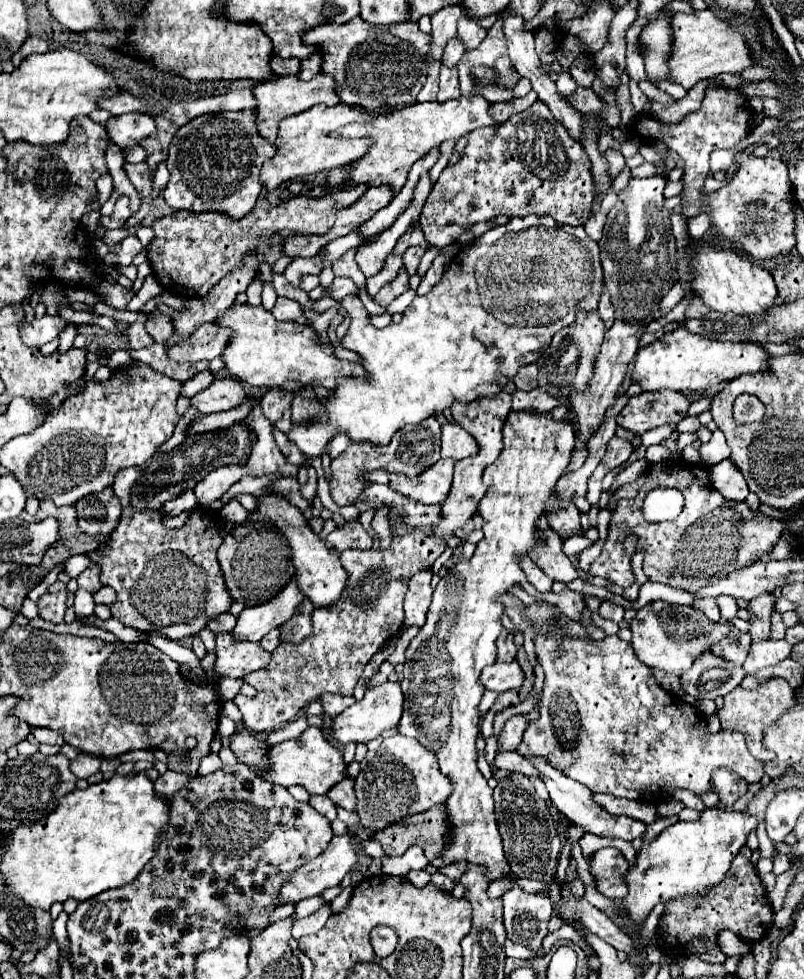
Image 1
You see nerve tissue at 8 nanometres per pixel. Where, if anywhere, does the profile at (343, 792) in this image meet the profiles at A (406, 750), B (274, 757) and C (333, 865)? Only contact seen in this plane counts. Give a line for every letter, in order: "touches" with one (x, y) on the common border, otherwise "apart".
A: touches (355, 795)
B: touches (336, 784)
C: apart

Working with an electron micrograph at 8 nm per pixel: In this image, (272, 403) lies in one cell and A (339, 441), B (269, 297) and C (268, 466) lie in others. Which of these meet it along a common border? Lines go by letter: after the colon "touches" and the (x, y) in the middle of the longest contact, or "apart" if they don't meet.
A: apart
B: apart
C: touches (263, 413)

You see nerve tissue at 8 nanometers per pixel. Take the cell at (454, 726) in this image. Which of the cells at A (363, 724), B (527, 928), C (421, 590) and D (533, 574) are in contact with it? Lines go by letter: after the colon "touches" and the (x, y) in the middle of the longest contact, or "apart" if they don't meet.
A: touches (402, 703)
B: touches (530, 893)
C: touches (427, 609)
D: touches (528, 580)

